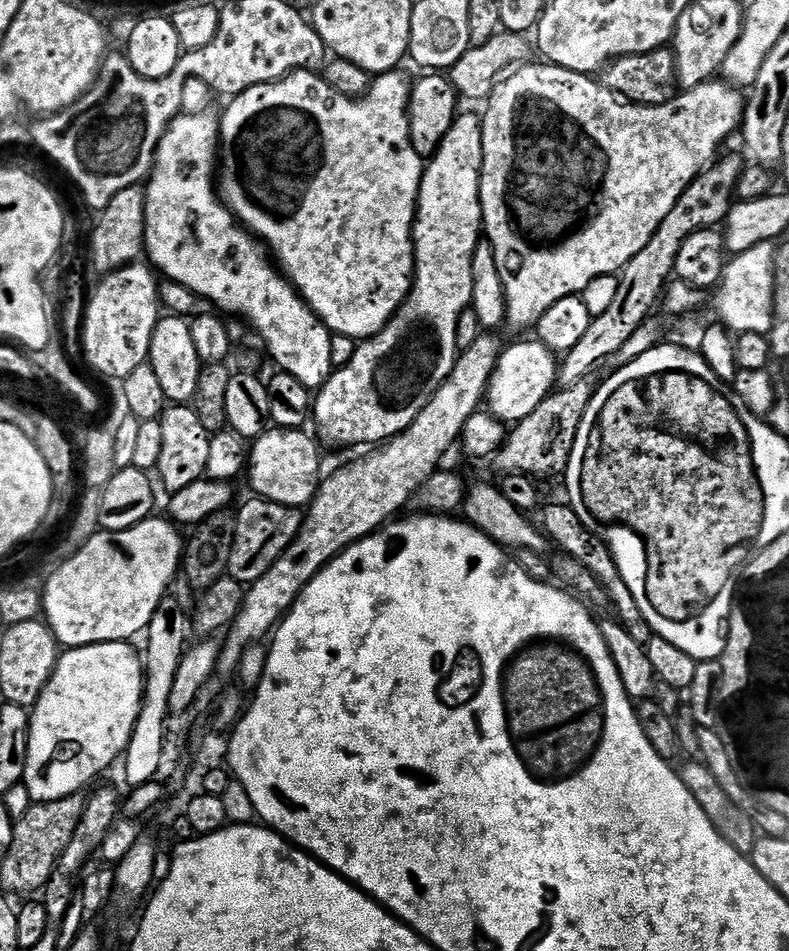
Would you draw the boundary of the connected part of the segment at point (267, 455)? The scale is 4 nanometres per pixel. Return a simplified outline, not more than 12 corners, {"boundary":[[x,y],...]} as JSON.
{"boundary":[[273,427],[250,448],[261,500],[303,509],[322,479],[307,431]]}

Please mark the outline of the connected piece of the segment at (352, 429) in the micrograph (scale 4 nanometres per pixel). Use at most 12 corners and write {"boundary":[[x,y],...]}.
{"boundary":[[484,126],[424,165],[414,275],[314,396],[332,444],[405,432],[454,370],[482,242]]}

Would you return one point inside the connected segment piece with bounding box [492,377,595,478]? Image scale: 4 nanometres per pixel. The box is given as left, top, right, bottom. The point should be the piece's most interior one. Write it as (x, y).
(540, 445)

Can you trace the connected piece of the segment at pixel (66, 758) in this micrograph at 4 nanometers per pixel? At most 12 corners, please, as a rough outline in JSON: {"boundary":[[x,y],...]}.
{"boundary":[[70,648],[30,710],[22,783],[80,794],[128,748],[144,665]]}

